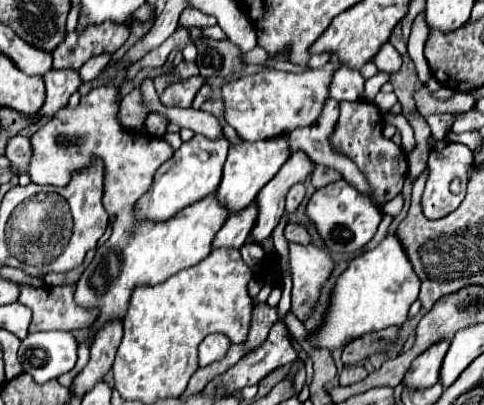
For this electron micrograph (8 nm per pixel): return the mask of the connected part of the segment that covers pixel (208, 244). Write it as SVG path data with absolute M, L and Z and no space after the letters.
M120 81L92 89L74 109L60 109L32 135L32 159L26 171L36 185L64 187L70 183L72 173L86 169L92 159L104 163L102 203L112 217L112 237L98 247L96 257L82 273L74 295L76 303L82 307L100 307L100 319L96 321L96 327L92 327L92 333L96 333L106 319L124 319L134 285L156 285L174 273L200 263L212 251L212 241L228 219L228 209L218 203L216 191L198 203L184 207L168 221L154 223L150 219L136 219L132 213L136 201L150 189L156 169L172 157L174 149L162 137L150 133L132 137L132 131L120 125L118 109Z

